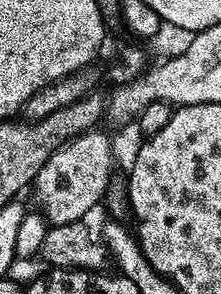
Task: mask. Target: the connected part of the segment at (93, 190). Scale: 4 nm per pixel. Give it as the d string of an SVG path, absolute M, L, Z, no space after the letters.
M87 130L80 136L75 136L73 140L63 144L48 158L46 165L40 170L40 174L35 178L32 188L34 196L38 199L37 207L41 215L45 216L51 225L76 223L86 218L94 207L103 203L106 189L112 181L114 172L114 148L110 145L108 137L102 130Z

